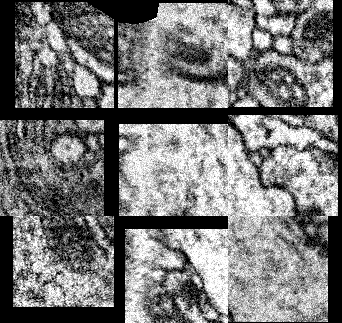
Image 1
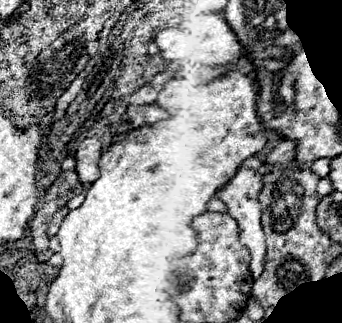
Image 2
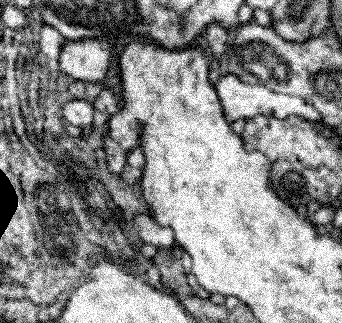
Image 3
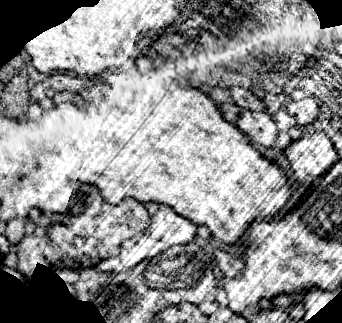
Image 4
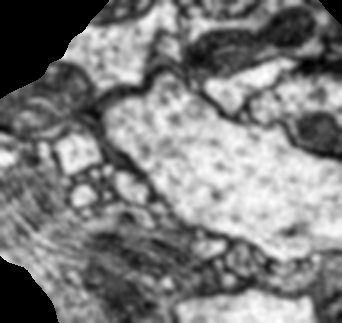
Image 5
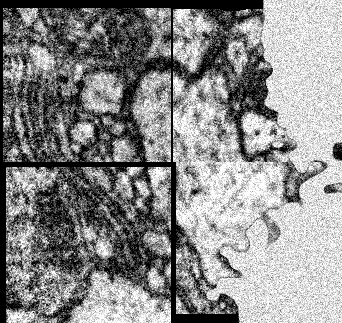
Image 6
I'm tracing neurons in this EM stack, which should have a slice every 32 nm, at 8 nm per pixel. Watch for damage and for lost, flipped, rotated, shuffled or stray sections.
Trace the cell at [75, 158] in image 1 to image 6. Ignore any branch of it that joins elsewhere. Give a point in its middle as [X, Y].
[85, 133]

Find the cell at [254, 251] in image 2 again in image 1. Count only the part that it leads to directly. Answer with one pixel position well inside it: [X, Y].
[259, 132]

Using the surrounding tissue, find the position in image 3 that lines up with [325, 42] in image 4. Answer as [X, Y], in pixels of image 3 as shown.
[19, 148]

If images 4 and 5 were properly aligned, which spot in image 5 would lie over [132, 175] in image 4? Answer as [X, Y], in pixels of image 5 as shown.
[260, 149]

